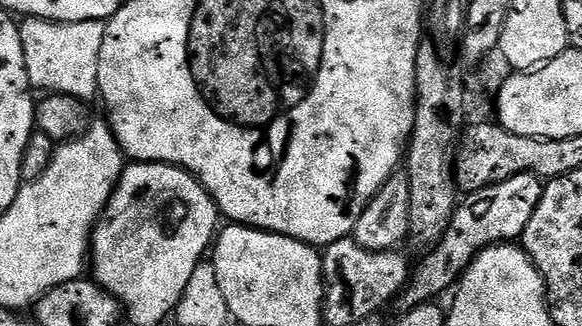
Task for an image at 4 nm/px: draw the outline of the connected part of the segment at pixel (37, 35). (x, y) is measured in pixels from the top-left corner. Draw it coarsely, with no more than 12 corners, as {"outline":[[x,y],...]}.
{"outline":[[20,21],[34,89],[98,95],[106,21]]}

